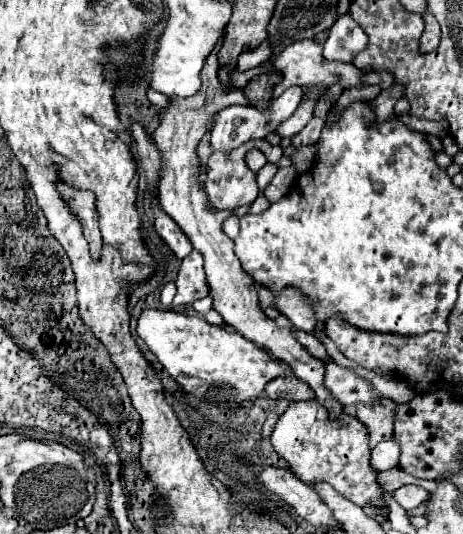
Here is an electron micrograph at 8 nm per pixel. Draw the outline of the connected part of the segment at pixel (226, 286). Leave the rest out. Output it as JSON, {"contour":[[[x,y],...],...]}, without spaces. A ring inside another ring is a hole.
{"contour":[[[220,42],[214,48],[214,52],[208,56],[206,66],[200,74],[202,78],[202,88],[198,96],[190,98],[172,98],[172,106],[164,108],[160,112],[160,126],[154,132],[154,142],[158,144],[158,152],[162,152],[162,182],[158,182],[160,188],[160,206],[164,212],[184,230],[184,234],[190,238],[194,250],[198,250],[204,256],[204,270],[206,270],[206,282],[210,288],[210,296],[214,298],[214,310],[226,320],[226,324],[234,326],[240,336],[246,340],[262,346],[268,354],[274,358],[282,360],[288,364],[288,368],[302,380],[306,382],[314,394],[316,400],[328,408],[332,418],[338,418],[344,412],[344,406],[338,404],[324,386],[324,362],[314,358],[292,334],[292,328],[280,328],[274,320],[270,320],[264,310],[258,304],[258,292],[256,284],[250,280],[246,272],[242,272],[242,266],[234,254],[234,242],[222,232],[222,222],[232,214],[232,212],[210,212],[206,206],[206,194],[202,186],[198,184],[200,176],[200,164],[196,156],[196,146],[200,138],[206,132],[206,124],[216,116],[218,110],[230,106],[230,104],[242,104],[250,106],[242,90],[232,90],[226,92],[218,80],[218,54]]]}

